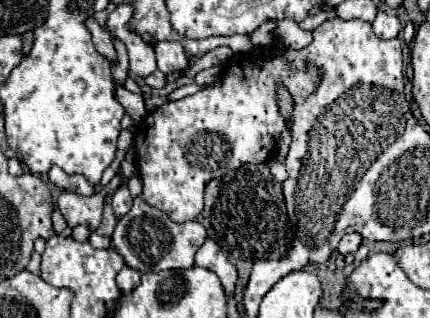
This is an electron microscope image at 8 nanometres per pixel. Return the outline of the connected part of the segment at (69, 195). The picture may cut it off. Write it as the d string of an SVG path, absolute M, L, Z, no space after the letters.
M115 175L110 183L102 189L102 193L94 193L90 197L84 197L84 195L78 195L78 193L72 193L72 191L62 191L56 199L56 205L58 205L60 213L64 215L66 223L70 227L88 225L94 231L100 225L100 219L102 219L104 197L118 188L120 181L122 181L120 175Z

